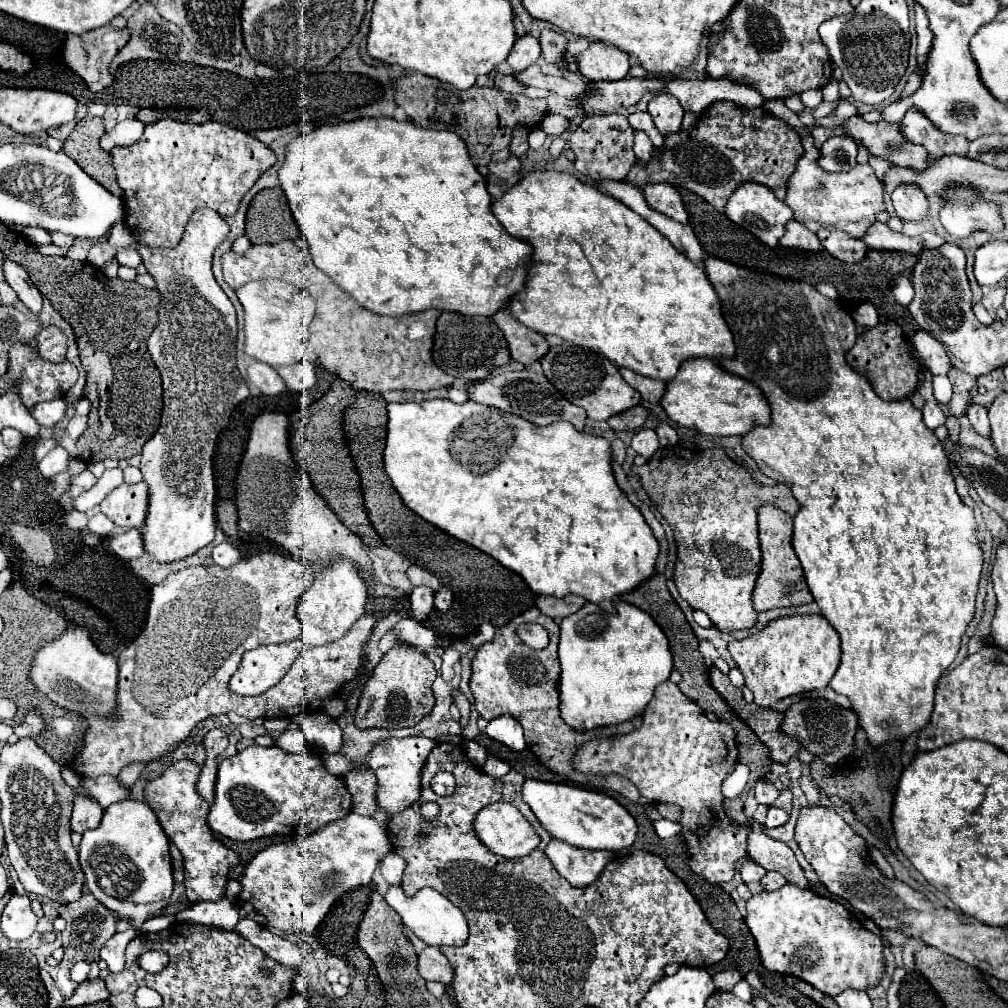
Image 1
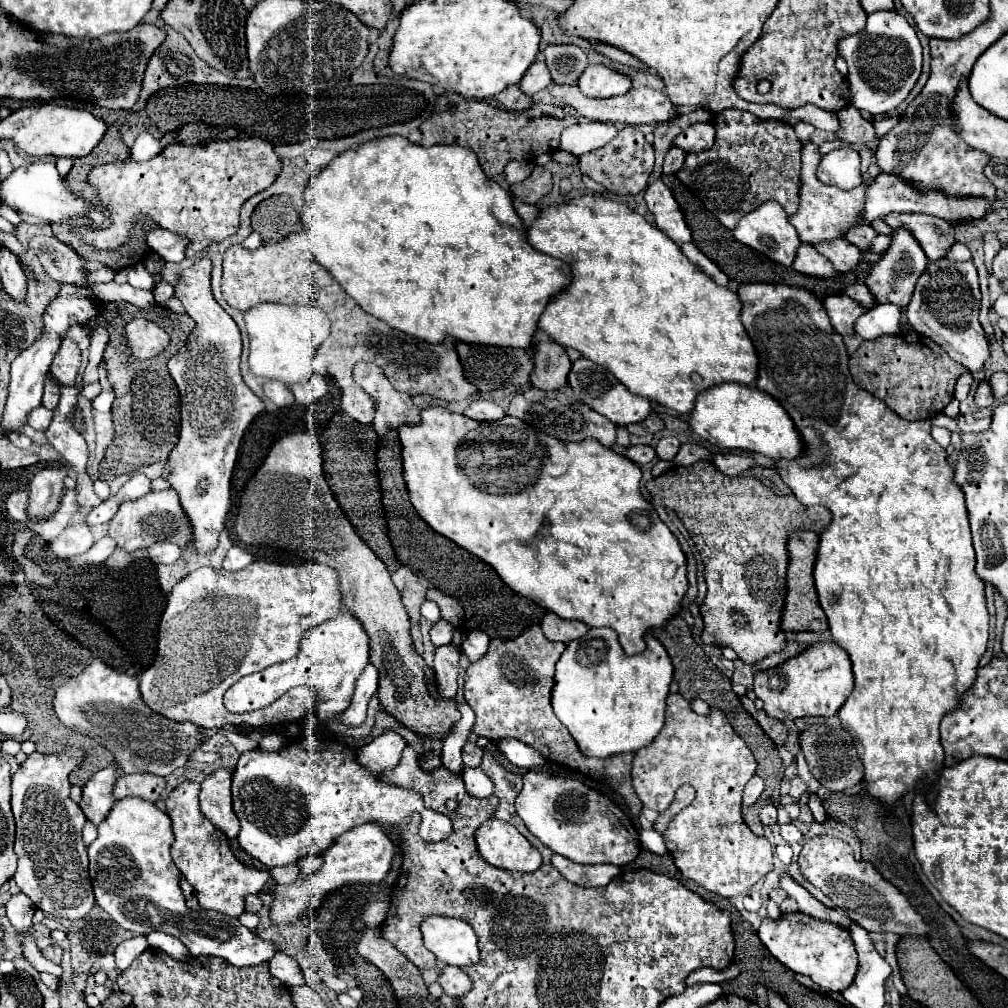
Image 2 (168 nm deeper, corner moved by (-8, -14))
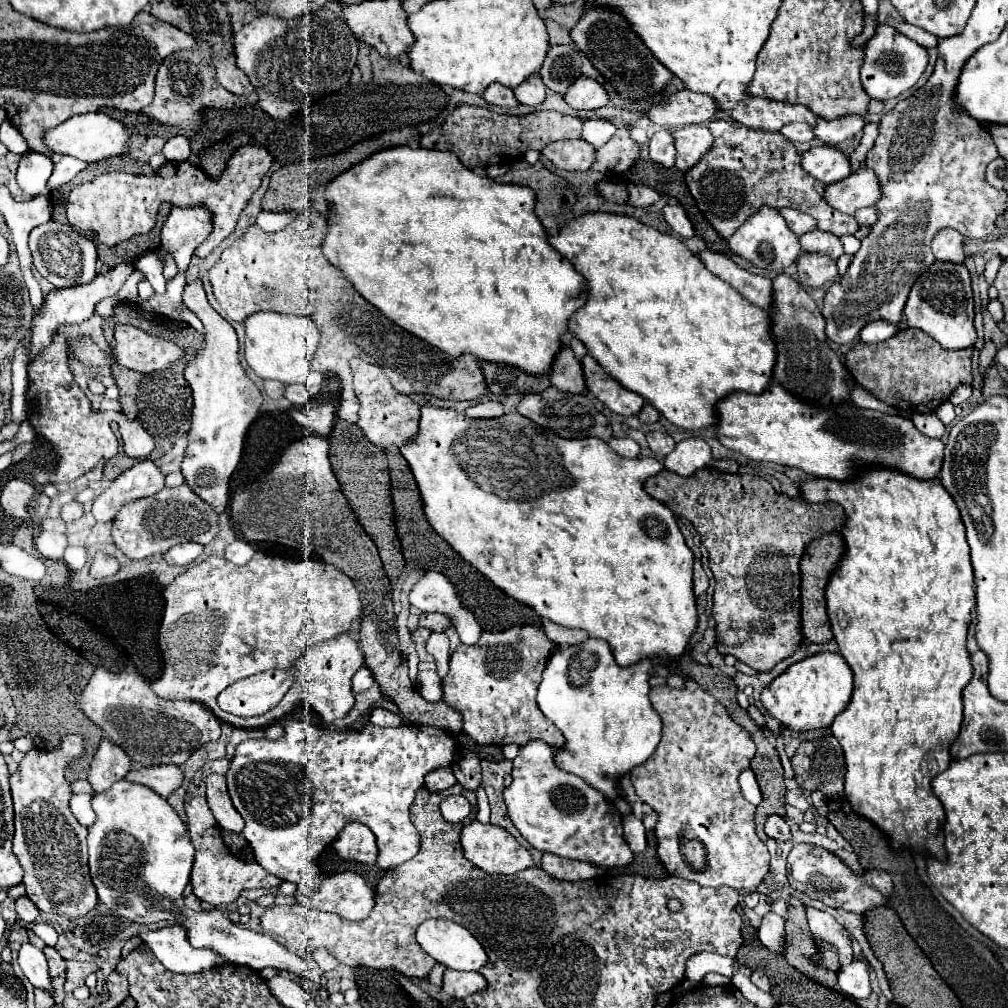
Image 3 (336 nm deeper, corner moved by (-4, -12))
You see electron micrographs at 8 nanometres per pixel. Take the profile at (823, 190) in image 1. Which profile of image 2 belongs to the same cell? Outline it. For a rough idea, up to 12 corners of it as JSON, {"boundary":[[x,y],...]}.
{"boundary":[[802,148],[800,208],[804,244],[834,240],[864,212],[866,184],[846,192],[816,178],[820,152]]}

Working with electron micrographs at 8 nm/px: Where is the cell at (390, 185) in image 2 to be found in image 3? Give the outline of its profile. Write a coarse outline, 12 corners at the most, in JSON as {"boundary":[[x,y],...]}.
{"boundary":[[392,146],[326,260],[458,358],[548,374],[586,280],[534,194]]}

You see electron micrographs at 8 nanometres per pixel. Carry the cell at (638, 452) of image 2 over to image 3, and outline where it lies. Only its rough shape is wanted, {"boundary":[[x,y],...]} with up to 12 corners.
{"boundary":[[610,438],[608,444],[624,458],[636,458],[640,446],[630,438]]}

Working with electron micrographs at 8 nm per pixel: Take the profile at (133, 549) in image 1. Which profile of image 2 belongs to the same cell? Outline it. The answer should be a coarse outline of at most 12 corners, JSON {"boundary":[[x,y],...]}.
{"boundary":[[170,542],[148,548],[150,560],[174,564],[182,556],[182,548]]}

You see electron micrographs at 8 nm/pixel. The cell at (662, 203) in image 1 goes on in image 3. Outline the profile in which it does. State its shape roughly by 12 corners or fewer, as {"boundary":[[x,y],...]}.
{"boundary":[[666,204],[662,214],[676,234],[694,236],[680,204]]}

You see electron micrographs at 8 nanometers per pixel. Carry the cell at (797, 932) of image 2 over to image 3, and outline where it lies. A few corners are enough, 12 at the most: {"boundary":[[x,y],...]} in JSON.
{"boundary":[[816,946],[810,962],[818,968],[840,970],[834,946]]}

